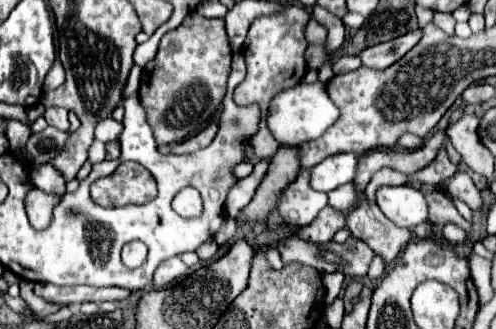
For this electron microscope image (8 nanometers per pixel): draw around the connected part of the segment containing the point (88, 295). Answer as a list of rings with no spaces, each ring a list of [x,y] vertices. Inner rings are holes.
[[[35,284],[35,294],[57,304],[83,304],[83,302],[105,302],[105,300],[125,300],[131,292],[125,288],[91,288],[91,286],[51,286]]]

